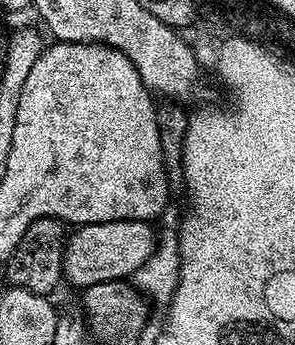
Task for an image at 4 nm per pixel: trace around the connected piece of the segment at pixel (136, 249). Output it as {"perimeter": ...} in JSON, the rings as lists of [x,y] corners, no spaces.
{"perimeter":[[[133,220],[129,222],[116,221],[114,223],[86,223],[75,228],[76,231],[67,236],[64,244],[64,253],[62,256],[62,275],[65,280],[68,279],[77,289],[83,289],[90,285],[99,283],[118,283],[128,281],[133,278],[136,270],[142,269],[151,257],[152,252],[156,250],[158,244],[158,235],[152,232],[153,224],[143,220]]]}

